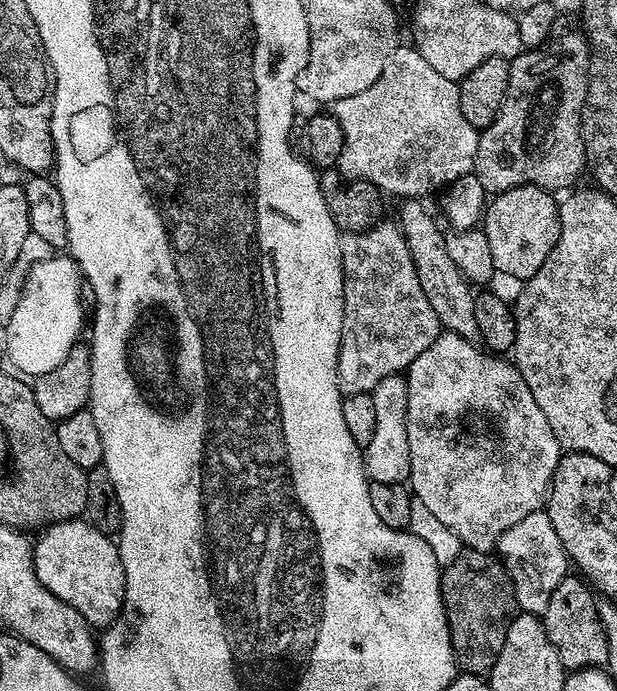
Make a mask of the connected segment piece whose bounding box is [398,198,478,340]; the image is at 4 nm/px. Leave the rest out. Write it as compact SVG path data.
M408 198L401 204L404 205L400 208L398 223L404 231L406 246L410 246L422 294L426 294L430 306L434 306L434 314L438 314L441 329L458 334L467 340L478 337L478 322L474 322L474 292L471 292L473 289L468 280L447 254L445 229L440 229L436 225L436 220L428 213L428 208L424 205L427 203L423 199Z

